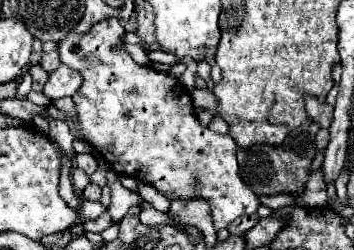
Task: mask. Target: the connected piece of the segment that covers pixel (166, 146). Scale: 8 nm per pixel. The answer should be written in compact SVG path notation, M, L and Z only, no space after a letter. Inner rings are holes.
M106 18L106 20L98 22L98 24L94 24L92 30L90 30L88 34L84 34L84 36L68 34L64 40L58 42L58 52L60 52L62 64L66 64L66 66L70 66L72 70L78 70L78 74L82 74L82 86L80 86L80 90L72 96L74 108L76 108L76 118L74 118L74 120L70 120L66 112L62 112L62 110L58 110L58 108L52 108L52 106L48 106L48 110L46 110L48 116L54 118L54 120L66 122L66 124L70 126L70 130L72 130L72 136L74 136L76 140L84 140L84 142L88 142L90 146L94 146L94 150L110 164L110 168L112 168L114 172L126 174L126 176L134 176L134 178L138 178L138 180L144 180L144 182L152 184L156 190L160 190L164 196L176 196L176 198L186 198L186 200L188 200L188 198L206 198L206 200L210 202L210 208L212 208L212 220L214 220L216 230L228 228L230 222L234 222L234 220L236 220L238 216L242 216L242 214L254 214L256 208L260 206L260 200L258 200L258 196L242 182L242 178L240 178L240 174L238 174L236 142L234 142L228 134L216 134L216 132L212 132L212 130L208 130L208 128L202 128L202 124L200 124L200 122L196 120L196 116L194 116L192 98L190 98L188 90L182 88L174 76L170 76L170 74L166 74L166 72L156 72L156 70L152 70L150 66L140 66L140 64L136 64L136 62L130 58L130 54L126 54L126 52L122 52L122 50L114 50L114 46L120 44L120 36L122 36L122 34L124 34L124 28L118 24L118 20L116 20L116 18ZM200 174L202 174L202 180L200 180L200 188L196 190L196 188L194 188L194 178L198 178Z

